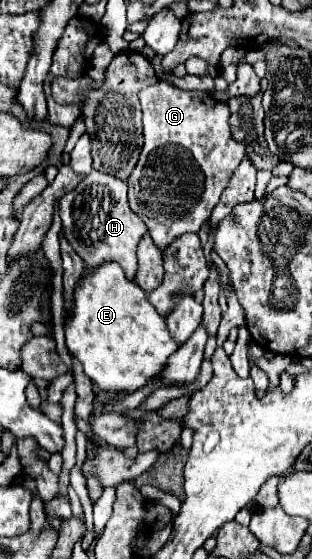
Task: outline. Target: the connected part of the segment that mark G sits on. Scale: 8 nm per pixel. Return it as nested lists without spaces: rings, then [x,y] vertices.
[[[160,79],[156,85],[140,91],[140,103],[144,144],[138,165],[128,177],[128,199],[130,209],[146,223],[154,245],[164,251],[172,243],[172,233],[190,233],[200,229],[200,225],[208,219],[204,213],[212,213],[212,209],[218,205],[234,169],[244,159],[244,145],[232,139],[228,125],[228,105],[218,103],[210,93],[184,91],[166,79]]]

